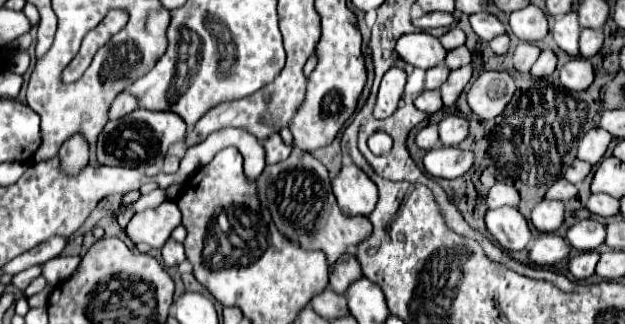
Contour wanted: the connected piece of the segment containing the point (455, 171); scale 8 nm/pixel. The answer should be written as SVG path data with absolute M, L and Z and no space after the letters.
M437 146L429 150L423 158L423 166L427 174L431 174L433 178L459 178L467 174L473 162L475 162L473 152L449 146Z

